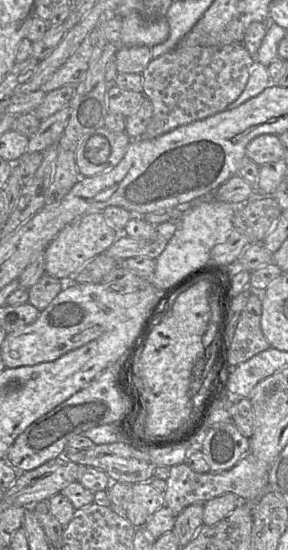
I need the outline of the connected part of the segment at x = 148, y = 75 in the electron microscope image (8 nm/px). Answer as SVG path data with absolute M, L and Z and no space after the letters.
M241 43L223 47L176 47L152 59L141 75L143 94L153 105L153 115L139 139L153 139L226 110L244 91L254 62Z

